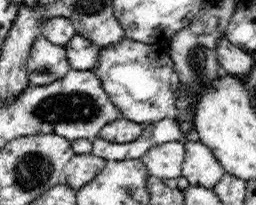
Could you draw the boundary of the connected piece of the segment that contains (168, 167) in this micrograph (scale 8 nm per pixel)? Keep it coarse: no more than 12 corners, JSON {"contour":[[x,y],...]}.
{"contour":[[184,142],[150,148],[141,157],[153,179],[179,178]]}

